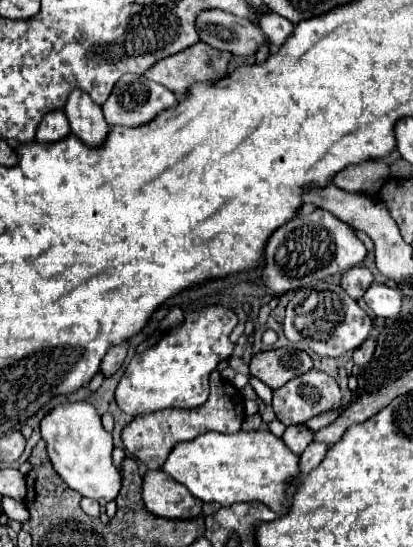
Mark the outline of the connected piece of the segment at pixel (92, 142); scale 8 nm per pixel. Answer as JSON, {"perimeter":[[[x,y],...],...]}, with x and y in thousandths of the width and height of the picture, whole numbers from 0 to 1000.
{"perimeter":[[[184,163],[169,170],[155,207],[169,221],[174,247],[189,250],[208,269],[242,269],[262,250],[262,225],[242,203],[242,192],[223,188],[218,174]]]}

